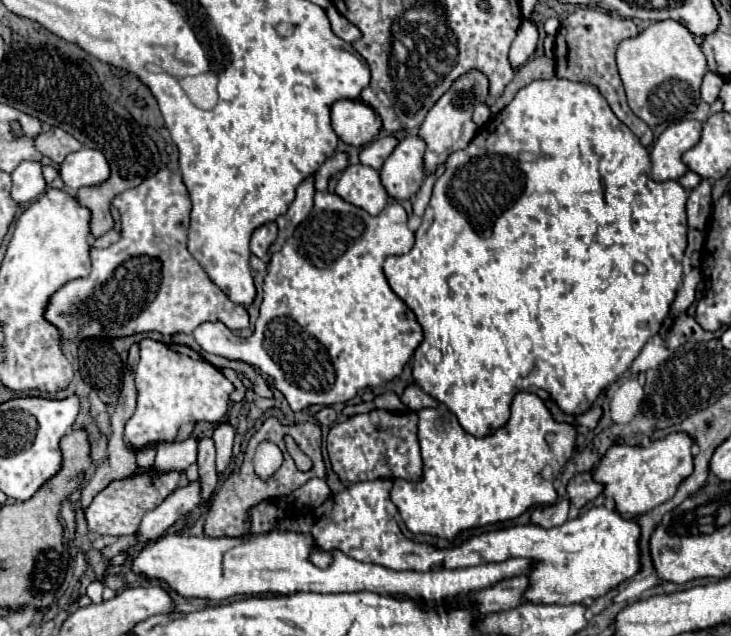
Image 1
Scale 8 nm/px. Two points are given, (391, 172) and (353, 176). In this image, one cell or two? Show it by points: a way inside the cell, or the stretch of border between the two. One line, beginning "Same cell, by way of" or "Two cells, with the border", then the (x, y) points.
Two cells, with the border (379, 170), (382, 185), (386, 188), (386, 191), (388, 192), (389, 198), (391, 200)

